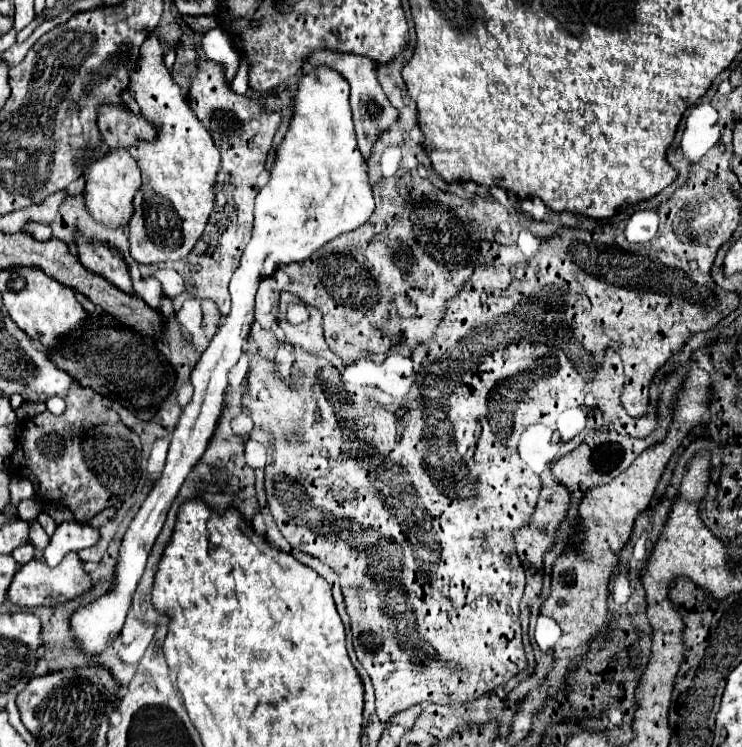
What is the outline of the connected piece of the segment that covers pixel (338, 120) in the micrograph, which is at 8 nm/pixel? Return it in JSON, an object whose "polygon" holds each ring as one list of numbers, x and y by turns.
{"polygon":[[315,66,305,72,297,84,289,128,275,150,275,162,269,170,269,182,257,194,253,236,245,248,241,266,237,268,229,284,233,300,231,312,221,322,215,338,201,354,195,370,191,372,195,396,191,404,183,408,179,424,173,430,161,480,151,488,147,500,143,502,123,536,113,570,113,588,95,602,77,608,69,618,69,630,75,642,79,642,85,658,101,654,119,636,125,616,131,608,131,598,143,576,147,556,161,532,171,502,175,500,187,474,207,448,207,442,213,438,213,430,223,408,223,396,229,384,227,372,239,362,243,344,255,320,255,292,261,276,273,274,281,262,289,264,311,258,311,252,321,248,325,242,365,224,373,210,375,202,367,176,367,164,357,148,353,130,349,82,329,66]]}

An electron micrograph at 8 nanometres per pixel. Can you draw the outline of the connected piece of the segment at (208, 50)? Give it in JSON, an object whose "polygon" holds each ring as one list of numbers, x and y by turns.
{"polygon":[[213,28,213,30,205,32,205,36,203,36,203,52,207,54,207,58,225,64,225,68,229,70,227,76,229,76,229,82,231,82,237,68,239,68,241,56,229,46,227,34,221,28]]}

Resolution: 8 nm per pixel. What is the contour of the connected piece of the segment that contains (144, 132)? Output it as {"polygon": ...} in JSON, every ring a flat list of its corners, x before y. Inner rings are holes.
{"polygon":[[99,104,97,126,107,146,133,148,135,138,155,138,155,128,145,118,117,104]]}

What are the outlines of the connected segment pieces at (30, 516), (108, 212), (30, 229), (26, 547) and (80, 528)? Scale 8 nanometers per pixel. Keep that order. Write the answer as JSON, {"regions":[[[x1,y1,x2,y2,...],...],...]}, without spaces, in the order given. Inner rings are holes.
{"regions":[[[29,498,29,500,19,502,17,510,19,510,21,520,35,520,39,516,39,512,41,512,41,506,33,498]],[[83,148,77,152,75,162,81,168,83,200,89,214,111,228,127,224,131,218,131,198,139,186,139,166,135,166,135,158,123,148,109,148,101,158,97,158,93,150]],[[27,222,21,232,33,236,33,238,53,238,52,230,49,228,49,224,39,224,39,222]],[[23,544,23,546,19,546,17,550,13,550,11,556,13,556,19,564,27,564,29,560,33,560,33,552,35,552,35,548,33,548,31,544]],[[77,520,63,522,57,526,49,546,45,548,45,560,49,566,57,566,67,552,79,552,83,548,93,546,99,540,99,530,81,524]]]}

